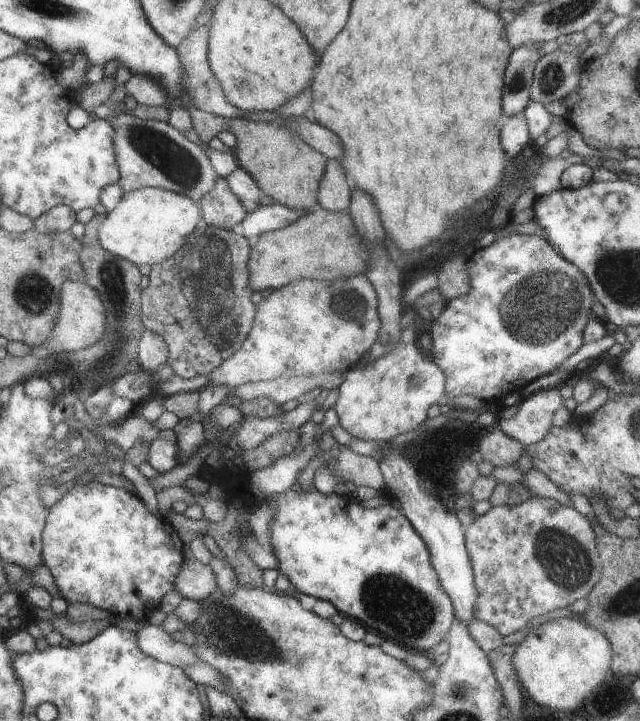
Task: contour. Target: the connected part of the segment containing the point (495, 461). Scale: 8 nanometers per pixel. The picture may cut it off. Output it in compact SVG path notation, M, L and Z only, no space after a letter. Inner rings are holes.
M493 428L487 432L478 444L478 452L483 461L494 467L510 466L517 462L525 450L525 446L501 432L501 428Z

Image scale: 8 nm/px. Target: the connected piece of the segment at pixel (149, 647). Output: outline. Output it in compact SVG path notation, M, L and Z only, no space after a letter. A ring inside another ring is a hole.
M149 623L136 634L135 644L139 652L143 652L145 656L178 668L198 661L189 645L184 642L174 642L170 634Z

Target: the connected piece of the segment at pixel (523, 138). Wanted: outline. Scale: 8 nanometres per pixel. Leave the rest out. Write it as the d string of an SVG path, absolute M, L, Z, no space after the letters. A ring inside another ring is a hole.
M517 112L512 116L503 116L499 144L503 146L503 152L510 160L514 160L517 153L521 152L526 145L531 144L529 128L522 112Z

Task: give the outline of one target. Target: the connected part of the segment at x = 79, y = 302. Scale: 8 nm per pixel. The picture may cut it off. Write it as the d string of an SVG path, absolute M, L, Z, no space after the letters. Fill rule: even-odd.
M67 280L64 284L61 284L58 302L57 320L51 328L51 334L45 340L45 344L39 346L43 347L41 350L35 348L39 356L55 355L62 351L77 351L89 347L93 342L97 342L105 332L103 304L101 304L97 292L83 281Z

